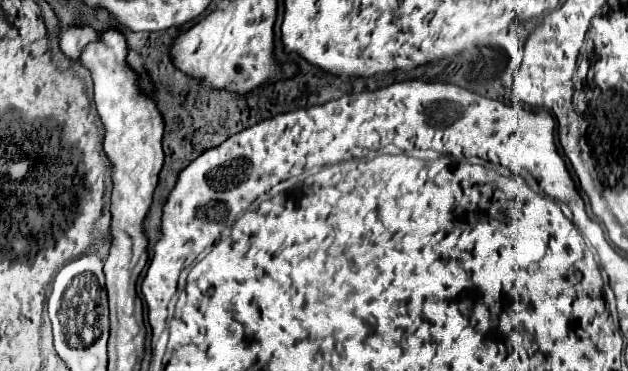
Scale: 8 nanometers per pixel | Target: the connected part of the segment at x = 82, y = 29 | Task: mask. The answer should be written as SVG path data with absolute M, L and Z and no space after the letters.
M75 25L75 27L63 27L61 33L61 51L71 59L71 61L79 61L83 49L89 43L99 41L101 35L85 25Z

